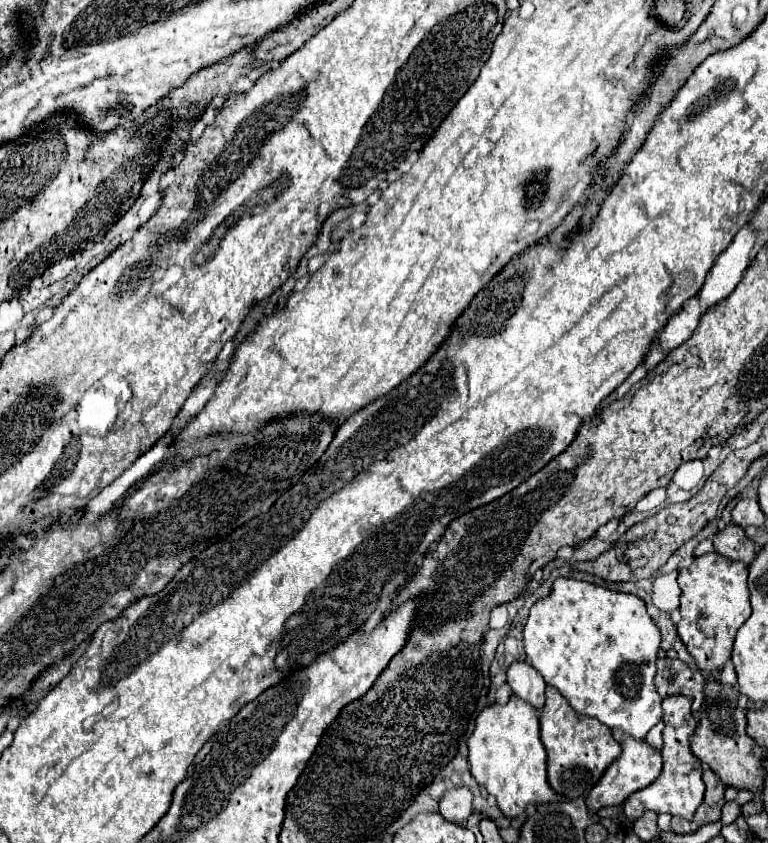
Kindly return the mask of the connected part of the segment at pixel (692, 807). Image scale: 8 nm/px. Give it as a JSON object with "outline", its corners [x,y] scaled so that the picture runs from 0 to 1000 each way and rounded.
{"outline":[[[875,824],[875,827],[865,829],[862,839],[865,839],[865,858],[867,858],[867,862],[862,867],[862,917],[852,929],[823,941],[813,950],[810,960],[818,972],[831,972],[839,962],[854,962],[854,964],[883,967],[883,969],[901,974],[904,964],[911,957],[914,945],[917,945],[914,905],[901,896],[901,888],[898,888],[898,874],[906,870],[906,862],[909,862],[909,858],[901,851],[901,829],[896,829],[891,824]]]}

